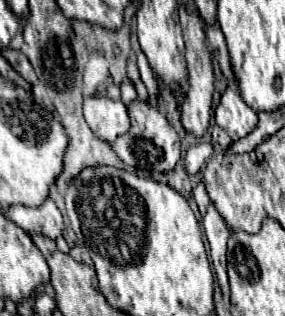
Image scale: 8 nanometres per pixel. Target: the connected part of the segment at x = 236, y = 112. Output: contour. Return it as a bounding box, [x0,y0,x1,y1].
[214,85,258,141]

